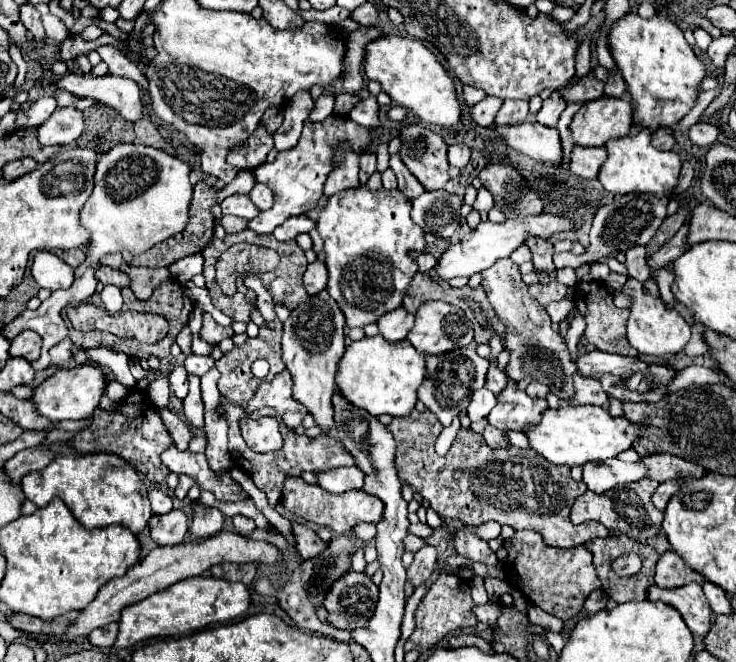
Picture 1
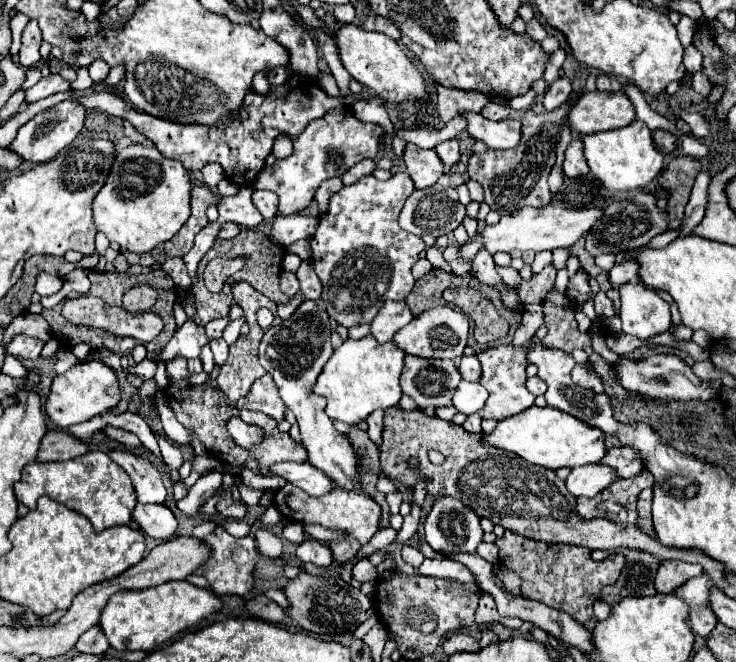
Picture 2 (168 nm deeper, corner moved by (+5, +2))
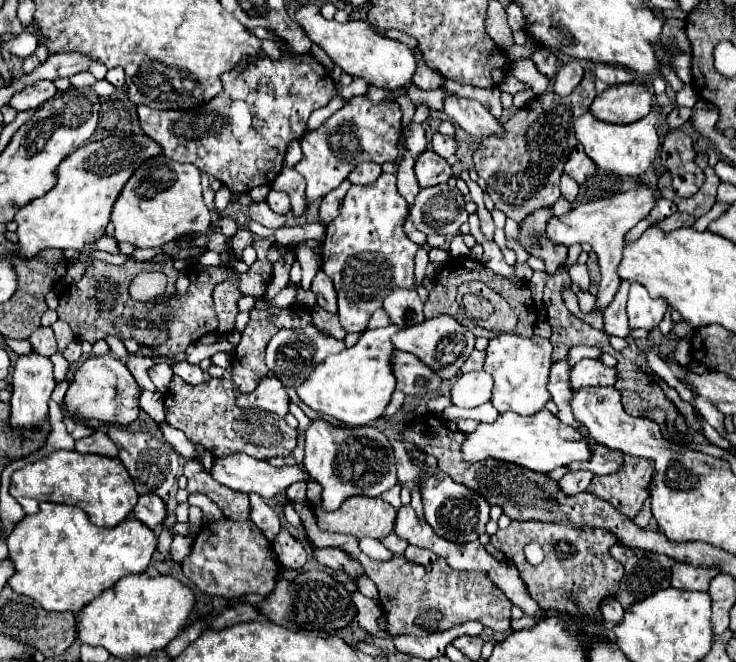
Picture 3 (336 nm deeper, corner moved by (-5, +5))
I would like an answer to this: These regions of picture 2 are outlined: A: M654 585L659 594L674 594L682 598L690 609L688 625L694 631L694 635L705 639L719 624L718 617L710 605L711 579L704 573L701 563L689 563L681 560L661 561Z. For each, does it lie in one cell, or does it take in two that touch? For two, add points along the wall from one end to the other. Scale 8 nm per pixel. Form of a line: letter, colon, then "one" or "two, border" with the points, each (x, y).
A: two, border (703, 573), (690, 577), (672, 593)

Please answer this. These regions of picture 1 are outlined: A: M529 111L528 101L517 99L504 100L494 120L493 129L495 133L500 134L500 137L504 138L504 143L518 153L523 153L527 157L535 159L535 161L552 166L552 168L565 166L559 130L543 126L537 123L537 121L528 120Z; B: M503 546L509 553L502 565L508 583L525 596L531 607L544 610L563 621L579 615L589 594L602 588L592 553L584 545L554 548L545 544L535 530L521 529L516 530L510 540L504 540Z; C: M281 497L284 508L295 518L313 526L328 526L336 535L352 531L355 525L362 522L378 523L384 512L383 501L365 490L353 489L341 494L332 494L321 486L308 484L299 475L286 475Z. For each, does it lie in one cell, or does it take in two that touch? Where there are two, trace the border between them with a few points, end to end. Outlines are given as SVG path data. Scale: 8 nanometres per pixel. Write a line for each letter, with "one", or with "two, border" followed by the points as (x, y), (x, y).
A: two, border (527, 120), (511, 125), (494, 125)
B: one
C: one

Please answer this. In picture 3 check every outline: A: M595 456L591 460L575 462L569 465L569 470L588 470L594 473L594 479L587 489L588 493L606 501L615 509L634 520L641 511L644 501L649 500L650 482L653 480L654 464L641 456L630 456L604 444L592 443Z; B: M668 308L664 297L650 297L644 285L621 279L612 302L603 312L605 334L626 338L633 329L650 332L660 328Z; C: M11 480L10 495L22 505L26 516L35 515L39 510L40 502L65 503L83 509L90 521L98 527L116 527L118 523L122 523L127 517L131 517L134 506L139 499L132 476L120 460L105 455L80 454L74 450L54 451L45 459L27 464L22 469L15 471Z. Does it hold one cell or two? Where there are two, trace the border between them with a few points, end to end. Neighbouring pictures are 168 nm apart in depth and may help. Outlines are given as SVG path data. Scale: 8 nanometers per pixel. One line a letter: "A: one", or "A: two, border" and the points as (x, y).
A: two, border (625, 455), (623, 464), (617, 470), (609, 474), (595, 476)
B: two, border (631, 282), (625, 307), (630, 330)
C: one

